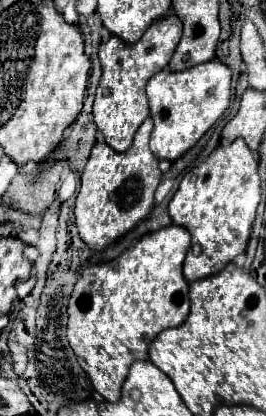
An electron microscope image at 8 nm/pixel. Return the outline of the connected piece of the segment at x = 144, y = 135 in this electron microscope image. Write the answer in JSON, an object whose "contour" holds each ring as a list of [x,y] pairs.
{"contour":[[[147,117],[137,129],[133,143],[127,151],[117,153],[107,143],[95,143],[91,157],[81,175],[81,189],[75,199],[75,221],[81,239],[97,251],[103,251],[109,243],[133,229],[145,219],[153,207],[153,195],[161,181],[159,159],[149,149],[149,135],[153,121]]]}

